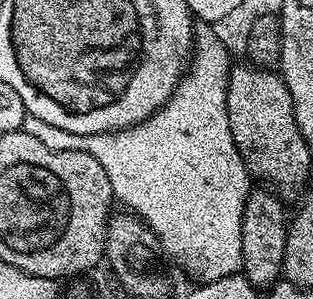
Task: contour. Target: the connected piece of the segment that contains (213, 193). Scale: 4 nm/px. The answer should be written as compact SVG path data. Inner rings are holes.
M203 22L193 27L190 63L176 83L172 97L140 124L99 136L70 134L70 130L58 130L58 126L28 115L22 129L30 138L38 138L42 146L50 146L50 150L78 150L98 158L102 170L106 170L106 178L110 178L113 197L119 203L121 200L125 209L143 217L158 238L163 255L173 256L196 282L226 278L241 271L242 214L250 191L250 177L238 146L234 146L234 134L230 134L230 118L226 114L228 75L232 73L234 60L228 57L227 46L220 45L216 30Z

